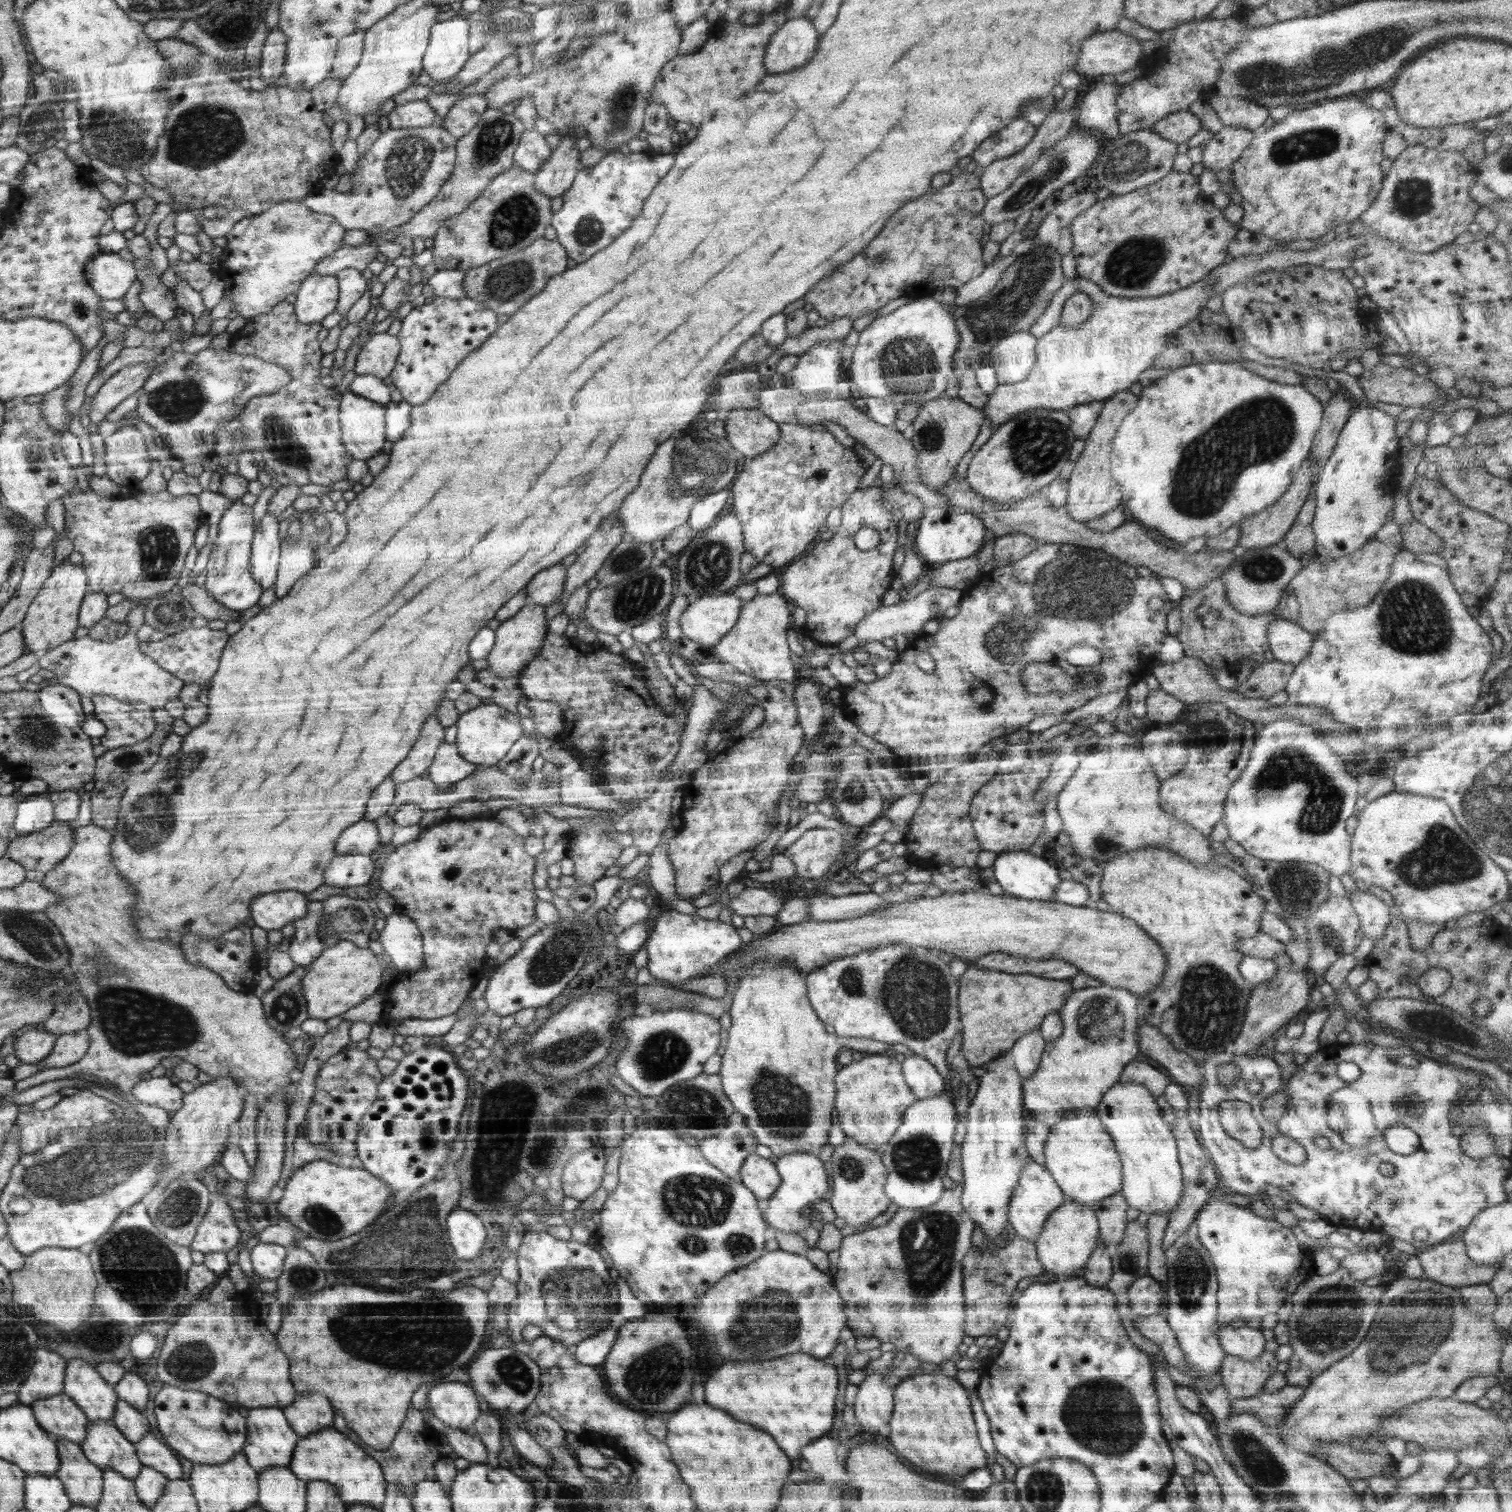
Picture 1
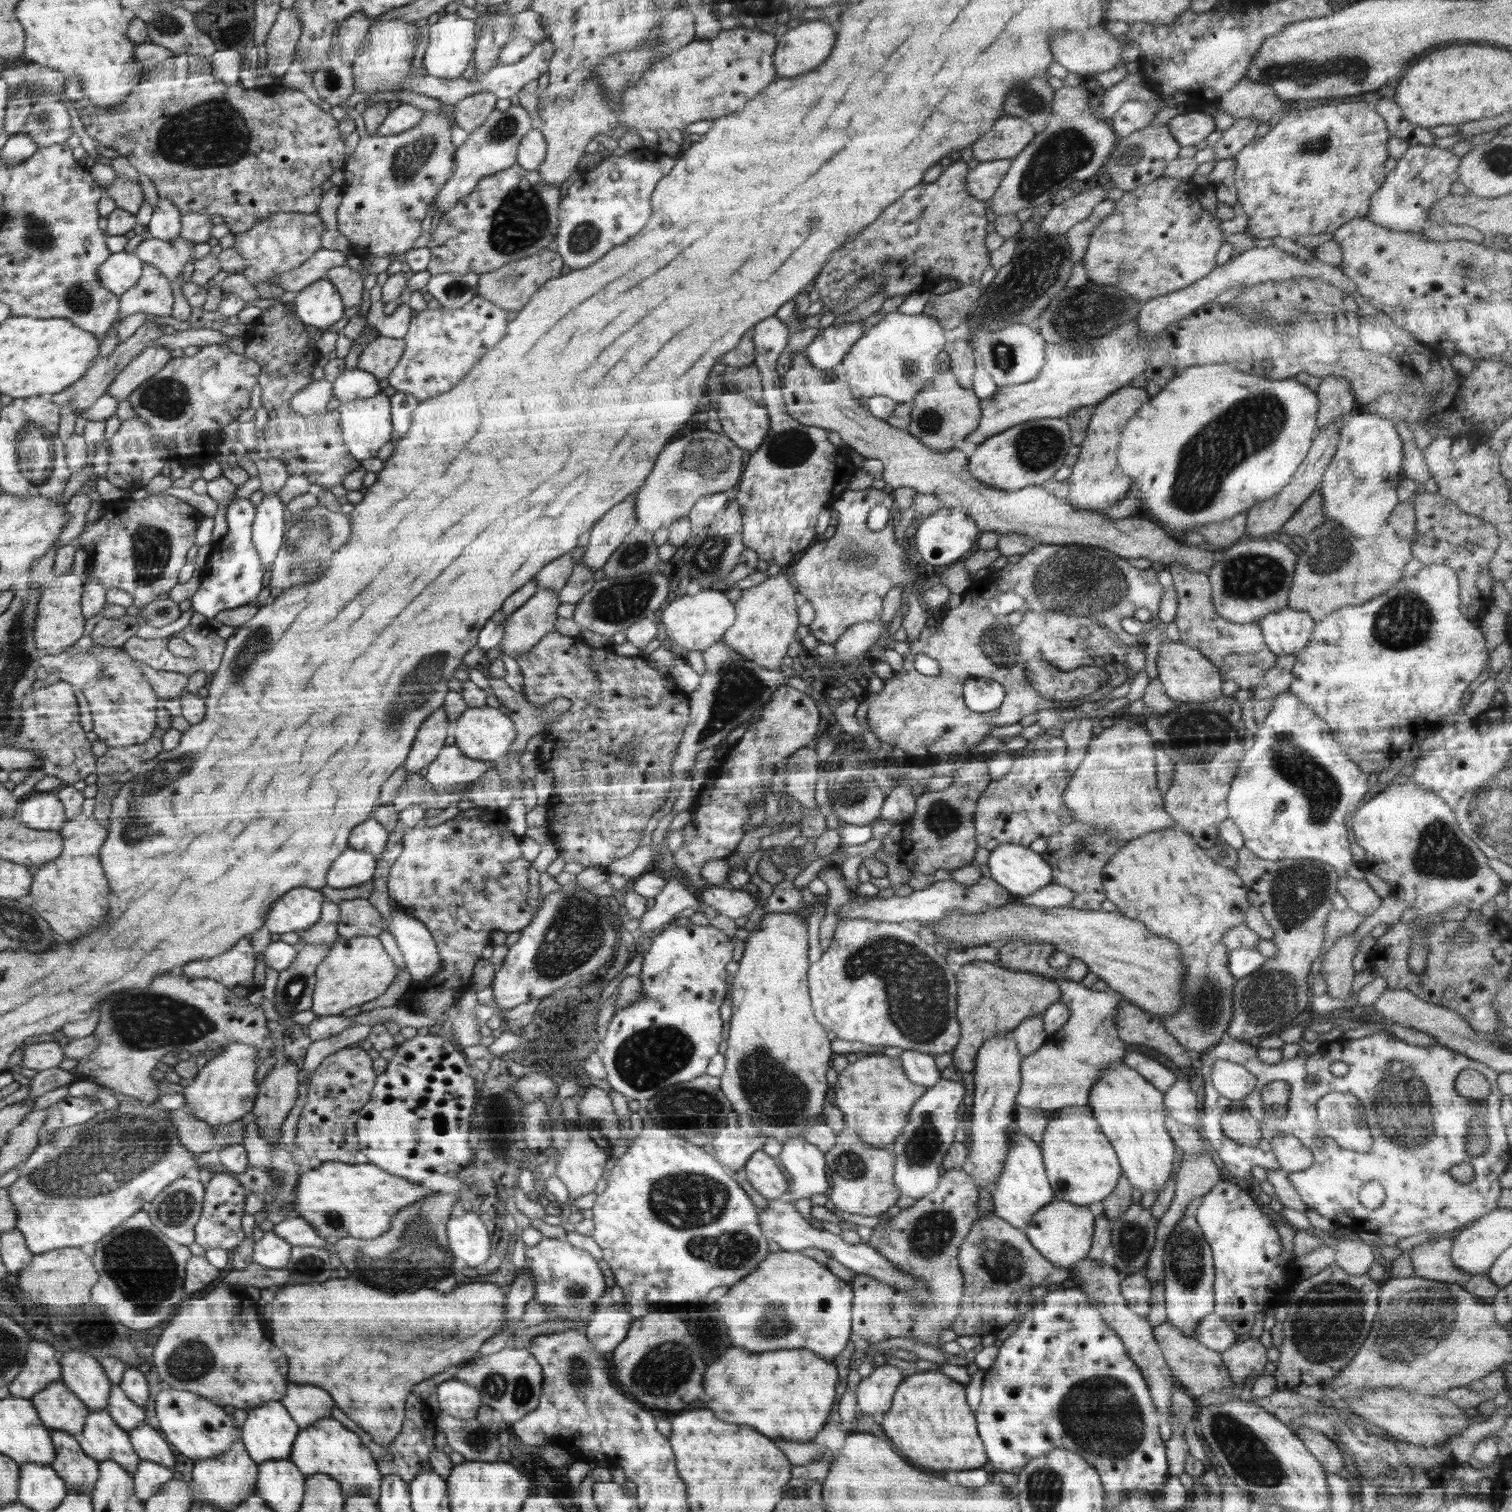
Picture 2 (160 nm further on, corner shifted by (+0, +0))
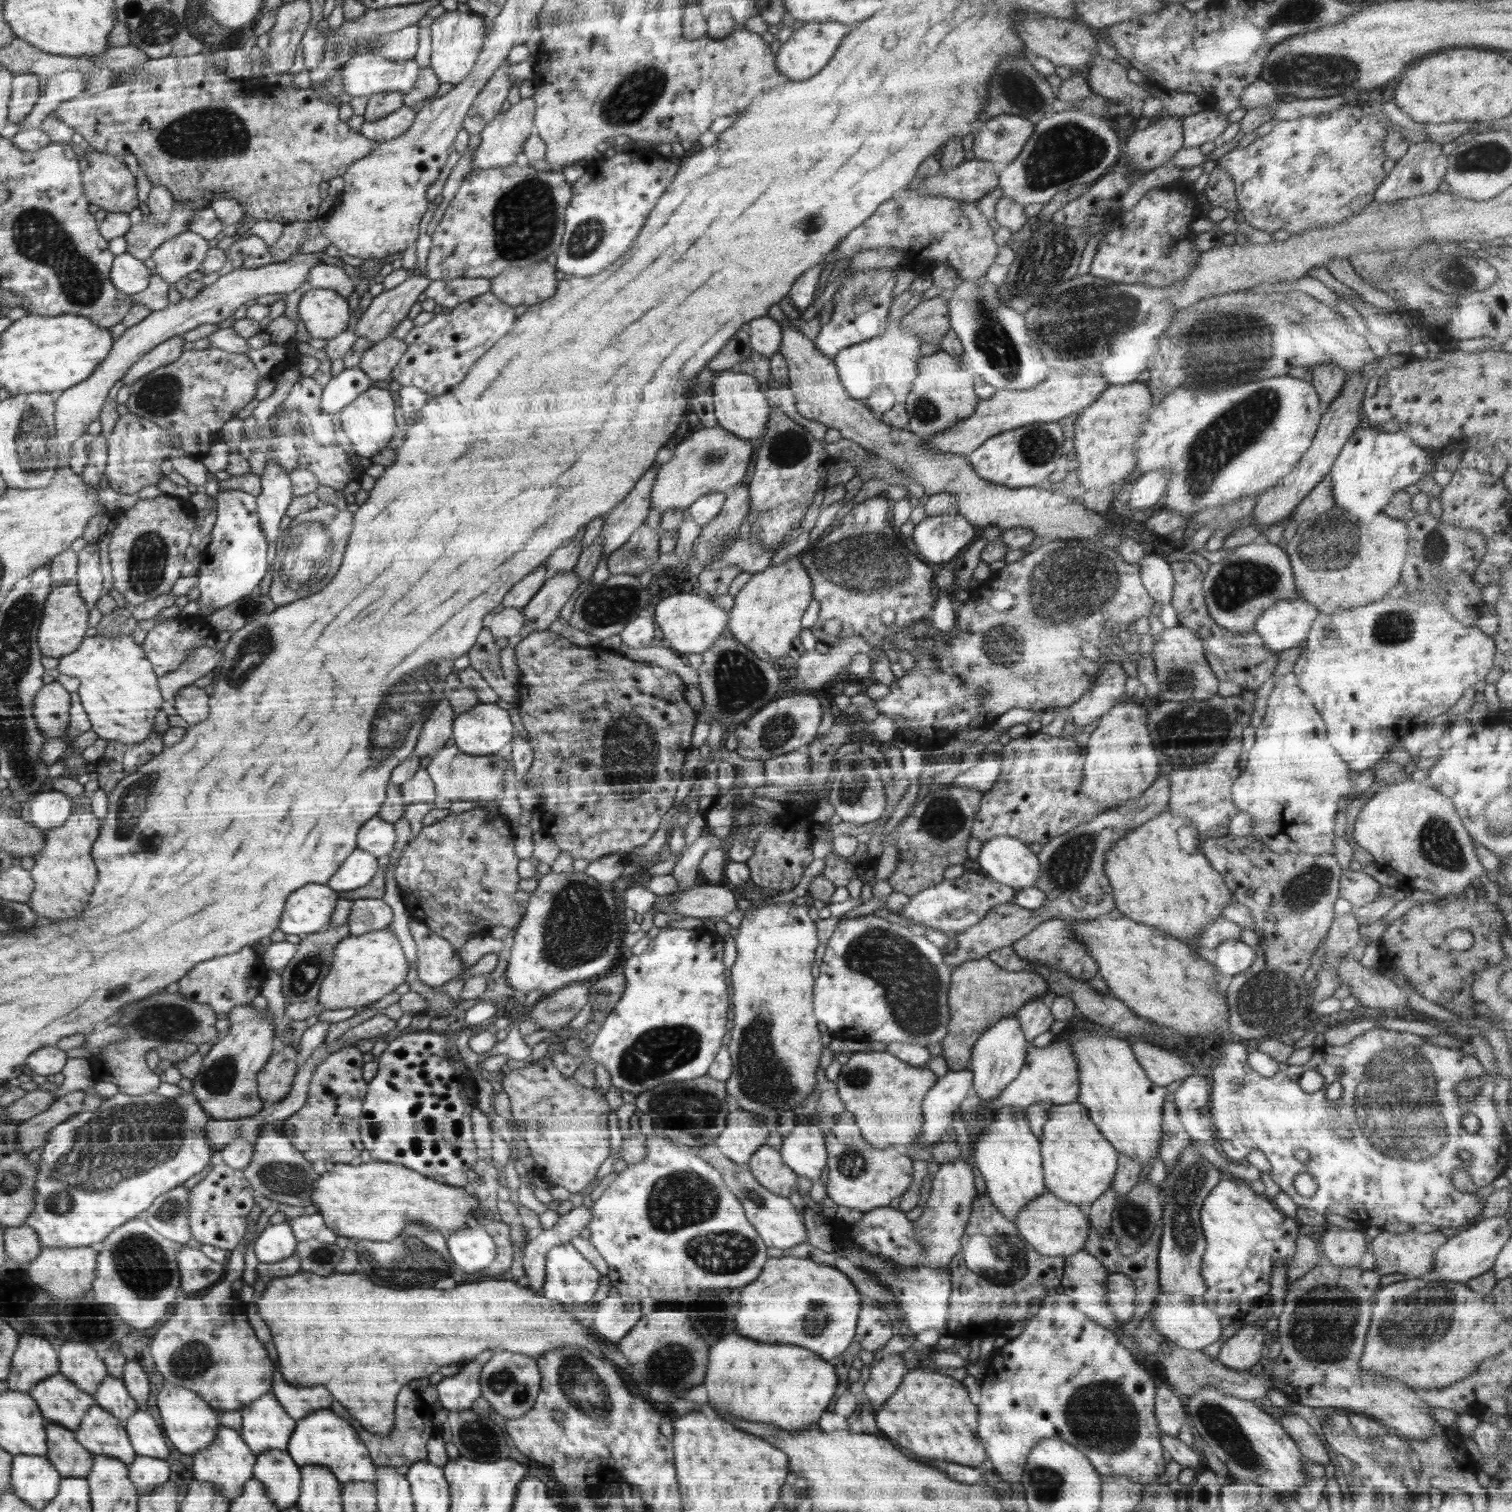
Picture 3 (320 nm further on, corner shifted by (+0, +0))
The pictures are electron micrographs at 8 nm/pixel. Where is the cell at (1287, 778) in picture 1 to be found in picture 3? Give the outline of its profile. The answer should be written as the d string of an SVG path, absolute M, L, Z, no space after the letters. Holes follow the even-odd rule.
M1293 672L1276 680L1276 686L1267 700L1263 721L1255 731L1256 744L1249 751L1248 763L1240 778L1232 786L1232 800L1239 808L1255 820L1251 832L1266 848L1277 853L1302 851L1311 855L1334 856L1334 820L1338 802L1352 792L1355 781L1350 781L1352 770L1334 751L1327 737L1327 728L1312 699L1302 692Z

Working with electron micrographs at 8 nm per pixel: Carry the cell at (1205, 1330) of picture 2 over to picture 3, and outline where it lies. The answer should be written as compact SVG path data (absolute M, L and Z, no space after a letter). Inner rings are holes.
M1160 1290L1155 1296L1152 1324L1165 1341L1188 1349L1203 1349L1221 1336L1220 1317L1209 1307L1203 1297L1165 1293Z

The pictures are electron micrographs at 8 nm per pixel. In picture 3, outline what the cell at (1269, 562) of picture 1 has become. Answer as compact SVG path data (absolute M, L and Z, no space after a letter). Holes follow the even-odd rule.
M1260 540L1236 547L1222 561L1210 565L1202 586L1208 615L1232 633L1253 632L1252 627L1266 608L1276 601L1299 596L1288 553L1276 544Z

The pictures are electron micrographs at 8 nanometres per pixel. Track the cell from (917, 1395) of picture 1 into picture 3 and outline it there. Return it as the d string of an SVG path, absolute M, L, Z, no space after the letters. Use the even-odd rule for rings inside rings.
M914 1369L901 1382L876 1414L876 1424L886 1436L926 1458L968 1466L978 1466L986 1460L987 1452L978 1436L977 1406L970 1402L968 1390L958 1380L933 1370Z

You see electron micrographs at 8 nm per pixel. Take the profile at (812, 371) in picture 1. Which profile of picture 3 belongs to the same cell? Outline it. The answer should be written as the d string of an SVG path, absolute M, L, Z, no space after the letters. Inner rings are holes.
M871 269L842 276L842 282L830 303L831 317L814 340L816 348L824 356L833 359L841 350L852 345L880 336L886 329L889 320L890 305L893 303L893 288L896 277L890 274L891 269ZM880 286L880 294L878 294Z

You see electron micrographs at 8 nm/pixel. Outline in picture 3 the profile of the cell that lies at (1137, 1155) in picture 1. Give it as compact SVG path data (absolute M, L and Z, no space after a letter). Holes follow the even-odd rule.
M1092 1026L1090 1031L1080 1031L1075 1034L1071 1044L1073 1055L1077 1060L1077 1077L1080 1082L1080 1094L1077 1102L1090 1110L1090 1120L1098 1126L1098 1130L1106 1140L1112 1144L1118 1154L1126 1154L1138 1164L1146 1166L1154 1164L1160 1154L1160 1139L1162 1136L1162 1120L1166 1096L1173 1094L1180 1082L1172 1082L1170 1086L1160 1087L1146 1076L1145 1070L1140 1066L1133 1053L1131 1044L1125 1037L1114 1036Z

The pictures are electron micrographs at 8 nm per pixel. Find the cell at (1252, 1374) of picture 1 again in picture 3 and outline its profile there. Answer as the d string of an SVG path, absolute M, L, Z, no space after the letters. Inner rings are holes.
M1243 1325L1232 1337L1226 1338L1217 1359L1227 1368L1250 1370L1262 1358L1265 1331L1263 1325Z

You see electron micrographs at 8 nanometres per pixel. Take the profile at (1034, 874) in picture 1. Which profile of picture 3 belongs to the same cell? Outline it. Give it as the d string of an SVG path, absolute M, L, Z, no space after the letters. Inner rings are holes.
M1013 836L987 840L975 860L986 875L1016 890L1032 887L1040 874L1037 854Z

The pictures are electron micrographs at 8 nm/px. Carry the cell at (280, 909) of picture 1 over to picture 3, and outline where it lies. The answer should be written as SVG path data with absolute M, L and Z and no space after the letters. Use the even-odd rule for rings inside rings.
M308 884L288 900L288 912L279 923L285 934L312 934L322 931L331 922L339 896L327 884Z

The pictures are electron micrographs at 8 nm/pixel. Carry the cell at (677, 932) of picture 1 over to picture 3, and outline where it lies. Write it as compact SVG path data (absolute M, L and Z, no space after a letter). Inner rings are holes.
M660 928L659 934L653 936L646 950L641 954L632 954L627 957L623 972L623 975L626 977L624 992L622 993L620 1000L616 1003L616 1006L614 1006L610 1011L610 1014L608 1014L604 1019L604 1022L600 1025L600 1028L591 1036L590 1041L585 1045L593 1062L602 1064L608 1071L614 1087L621 1089L621 1091L626 1090L626 1092L637 1095L652 1090L652 1088L656 1086L666 1084L667 1082L692 1080L707 1074L710 1064L714 1062L716 1053L728 1037L728 1031L726 1030L726 1021L728 1018L726 1017L726 1014L728 1014L728 1009L731 1007L732 1001L730 1000L731 989L730 986L726 985L726 976L724 975L726 967L722 962L722 957L724 956L723 947L724 937L716 932L698 934L696 929Z

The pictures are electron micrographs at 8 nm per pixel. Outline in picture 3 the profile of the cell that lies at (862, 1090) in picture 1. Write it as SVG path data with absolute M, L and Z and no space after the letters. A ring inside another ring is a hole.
M891 1052L851 1053L836 1080L840 1101L850 1112L866 1142L878 1149L912 1147L922 1134L922 1101L938 1077L927 1066L915 1067Z

